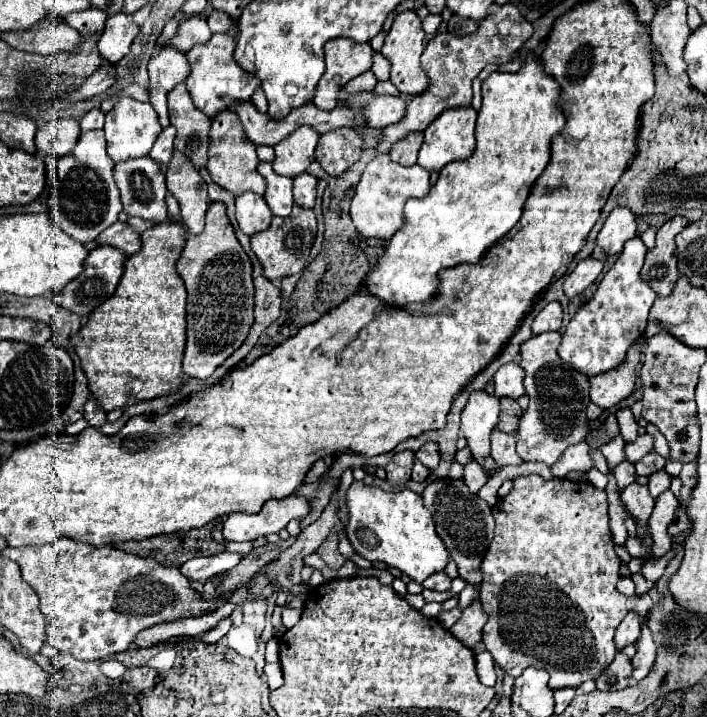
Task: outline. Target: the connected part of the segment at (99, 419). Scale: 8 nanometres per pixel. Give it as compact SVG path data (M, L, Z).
M91 399L91 401L85 403L85 407L83 407L83 417L85 417L85 421L87 421L91 427L101 427L101 425L107 423L107 415L105 415L103 409L99 409L99 407L95 405L95 399Z

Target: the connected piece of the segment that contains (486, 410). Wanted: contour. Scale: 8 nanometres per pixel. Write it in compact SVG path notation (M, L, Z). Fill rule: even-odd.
M473 391L461 413L461 433L467 439L473 459L483 467L487 475L493 475L499 465L491 457L489 437L497 425L499 399L487 395L485 391Z

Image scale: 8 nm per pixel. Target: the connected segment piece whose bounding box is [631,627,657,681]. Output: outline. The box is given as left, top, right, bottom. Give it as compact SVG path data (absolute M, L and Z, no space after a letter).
M643 627L639 643L637 643L637 655L631 659L633 661L633 677L641 681L643 677L649 675L649 671L655 665L655 643L651 639L651 633L647 627Z

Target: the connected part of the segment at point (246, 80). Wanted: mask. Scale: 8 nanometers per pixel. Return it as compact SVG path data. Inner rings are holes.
M215 33L211 35L211 39L207 43L195 45L187 51L187 61L191 65L191 73L185 79L185 87L191 95L193 105L203 111L207 117L215 117L223 111L227 111L231 105L235 103L245 103L251 101L255 91L261 87L261 81L247 73L245 69L241 69L239 63L235 63L235 37L227 35L227 33Z

